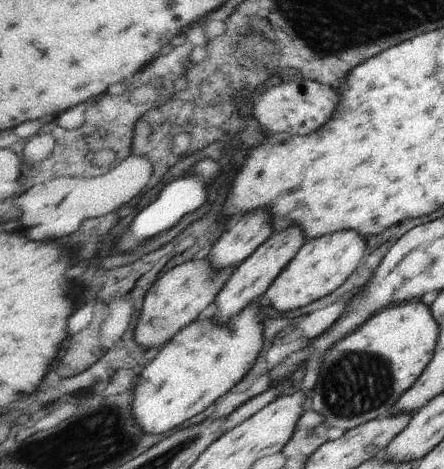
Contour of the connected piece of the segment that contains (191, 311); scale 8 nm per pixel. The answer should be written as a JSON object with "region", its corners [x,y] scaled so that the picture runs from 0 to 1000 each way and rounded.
{"region":[[[426,557],[367,586],[324,633],[309,695],[300,699],[304,727],[333,744],[354,740],[349,731],[363,731],[367,723],[390,723],[412,697],[435,689],[453,672],[453,663],[477,650],[520,582],[525,574],[511,574],[502,582],[475,578],[466,557]]]}

